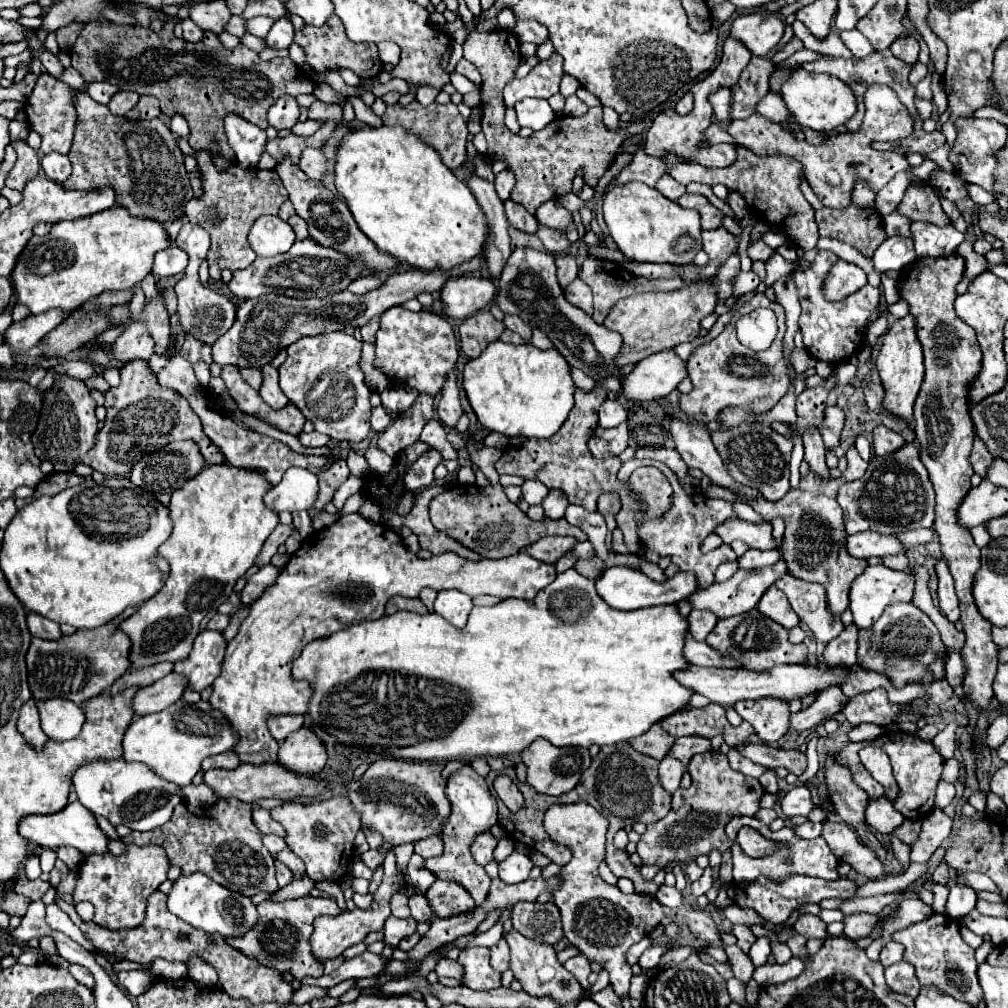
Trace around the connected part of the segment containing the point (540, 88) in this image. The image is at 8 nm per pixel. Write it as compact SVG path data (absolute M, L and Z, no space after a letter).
M552 53L550 59L540 61L526 77L510 80L503 89L505 106L513 107L515 103L524 97L538 97L538 99L550 99L558 93L560 79L562 79L562 57L558 53Z

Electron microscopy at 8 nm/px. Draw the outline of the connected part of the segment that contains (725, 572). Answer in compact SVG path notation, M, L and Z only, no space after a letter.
M730 561L730 563L720 565L720 567L716 569L716 581L720 583L720 581L730 579L730 577L736 573L736 569L738 569L738 561Z

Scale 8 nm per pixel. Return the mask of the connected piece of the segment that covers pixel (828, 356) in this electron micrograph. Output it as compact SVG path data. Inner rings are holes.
M818 251L816 259L810 263L808 269L804 271L794 271L794 283L798 289L798 299L800 299L800 307L802 307L802 315L800 315L800 329L804 335L804 347L806 351L818 359L818 361L828 361L828 363L840 363L844 359L850 359L862 345L862 335L868 327L868 317L872 313L878 313L878 289L872 285L864 285L862 289L858 289L856 293L852 293L850 297L838 301L838 303L830 303L824 299L822 293L822 281L828 273L828 269L834 265L834 261L838 261L838 257L832 251Z

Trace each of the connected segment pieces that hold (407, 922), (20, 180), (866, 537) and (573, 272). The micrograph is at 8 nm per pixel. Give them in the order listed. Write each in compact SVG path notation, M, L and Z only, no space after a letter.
M392 917L384 923L384 945L390 945L390 947L396 947L402 937L408 937L416 931L416 921L412 917L408 919L398 919L398 917Z
M12 141L12 147L16 149L18 159L6 177L6 187L22 191L24 183L39 174L40 159L37 150L30 149L24 141Z
M862 531L848 535L848 553L854 557L886 557L906 553L906 547L894 535L882 535L872 531Z
M570 253L558 255L556 257L556 267L558 267L558 281L560 287L568 287L568 283L572 283L578 277L578 265L576 259Z

